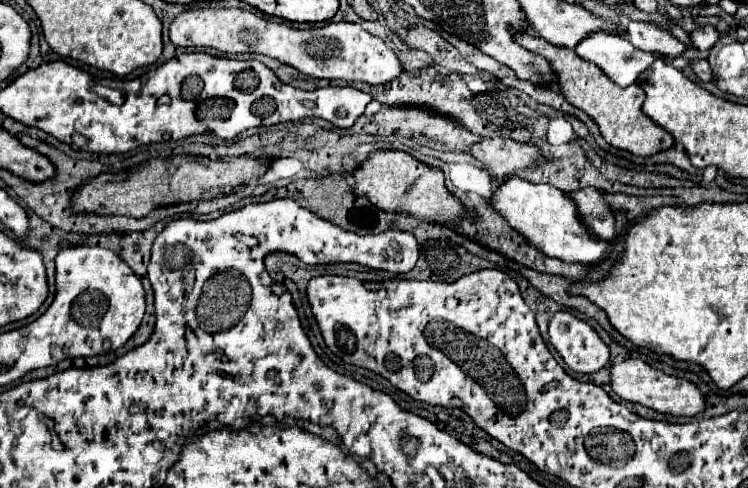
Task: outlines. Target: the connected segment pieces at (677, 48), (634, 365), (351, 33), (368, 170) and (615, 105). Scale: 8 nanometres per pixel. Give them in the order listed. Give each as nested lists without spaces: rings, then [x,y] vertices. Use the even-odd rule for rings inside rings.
[[[630,20],[628,38],[638,50],[650,52],[650,54],[662,54],[668,58],[678,58],[686,52],[684,42],[676,40],[672,34],[656,28],[654,24],[646,24],[646,22]]]
[[[628,358],[624,362],[612,364],[610,368],[610,386],[612,390],[626,402],[638,402],[642,406],[648,406],[660,414],[670,414],[670,416],[696,416],[700,414],[706,404],[704,404],[704,396],[700,394],[700,390],[684,380],[684,378],[676,378],[676,376],[668,376],[662,370],[652,368],[650,364],[638,360],[638,358]]]
[[[192,8],[178,14],[170,24],[170,40],[184,48],[216,48],[222,52],[256,52],[280,60],[312,78],[326,80],[362,80],[368,84],[386,84],[402,72],[396,54],[382,38],[372,36],[360,24],[330,22],[322,28],[296,30],[238,8]]]
[[[374,150],[364,164],[354,172],[354,194],[368,198],[384,212],[408,212],[424,222],[436,222],[440,226],[452,224],[454,216],[466,214],[462,204],[450,196],[444,186],[444,176],[438,168],[430,168],[402,150]]]
[[[518,34],[518,44],[522,44],[526,50],[544,56],[552,68],[558,72],[560,78],[560,88],[564,98],[584,110],[600,128],[600,134],[604,136],[604,140],[620,150],[626,150],[634,156],[654,156],[666,148],[674,146],[674,136],[670,136],[670,132],[666,132],[662,126],[654,124],[644,112],[642,112],[642,102],[644,102],[644,92],[638,84],[620,88],[618,84],[614,84],[612,80],[608,80],[608,76],[594,64],[582,60],[576,56],[574,50],[570,48],[560,48],[560,46],[552,46],[550,42],[530,36],[530,34]]]

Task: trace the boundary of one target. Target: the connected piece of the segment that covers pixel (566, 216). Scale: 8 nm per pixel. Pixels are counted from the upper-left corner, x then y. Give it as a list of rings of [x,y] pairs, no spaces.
[[[510,176],[492,192],[488,204],[508,222],[512,230],[522,234],[528,244],[532,244],[546,256],[560,258],[564,262],[596,264],[602,260],[608,248],[606,242],[600,242],[582,226],[572,200],[568,200],[562,190],[550,184],[532,184],[518,176]]]

